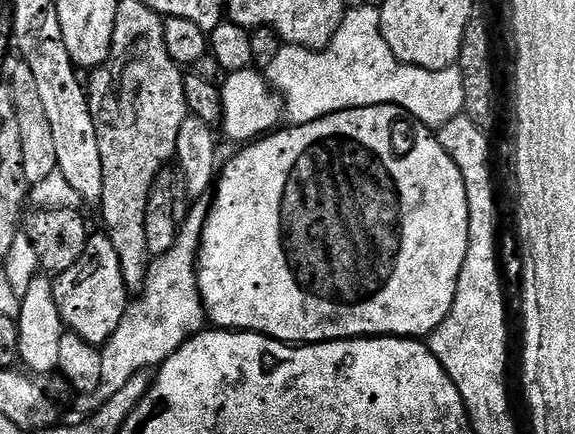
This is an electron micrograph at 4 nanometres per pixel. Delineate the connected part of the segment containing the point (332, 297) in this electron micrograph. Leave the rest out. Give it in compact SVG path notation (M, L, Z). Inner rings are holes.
M368 105L367 107L355 107L344 109L338 113L332 113L321 117L317 121L306 121L294 124L293 129L278 128L252 143L246 144L229 162L224 162L219 173L219 180L215 185L217 198L213 201L213 210L205 221L205 229L200 230L200 256L197 263L199 285L202 299L205 301L205 311L208 320L217 327L232 327L237 331L254 331L264 333L270 337L276 337L279 341L290 343L316 343L319 341L344 341L346 337L364 337L366 335L392 335L394 337L412 337L425 339L436 331L447 319L451 307L455 303L455 291L459 283L459 271L463 271L463 259L467 259L467 243L469 242L469 200L467 199L467 187L461 174L461 169L453 161L453 156L446 151L441 144L440 136L424 121L413 116L404 105Z

